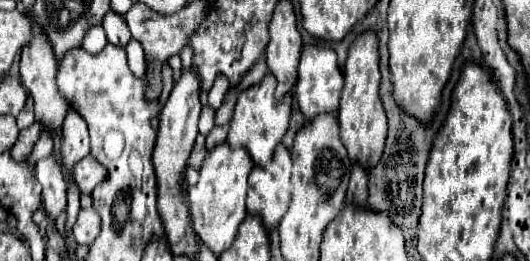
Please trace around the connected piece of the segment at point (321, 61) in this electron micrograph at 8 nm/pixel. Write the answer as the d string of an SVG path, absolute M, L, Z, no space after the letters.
M306 46L302 50L302 58L300 58L300 66L298 66L298 84L294 90L302 114L308 120L312 120L314 116L324 114L324 112L330 112L330 114L338 112L342 86L344 86L344 78L338 68L338 62L336 62L336 52L330 48Z

